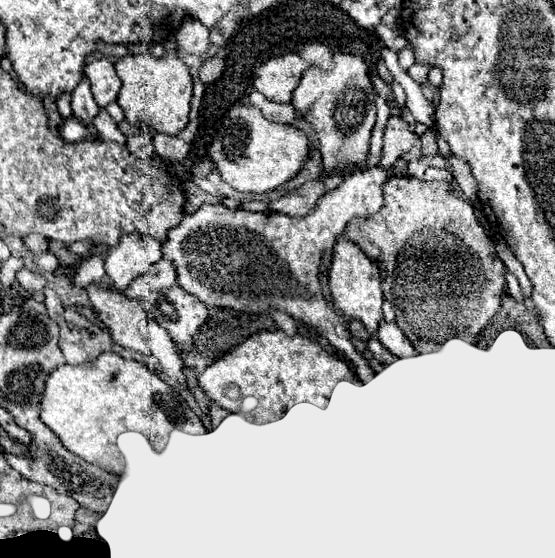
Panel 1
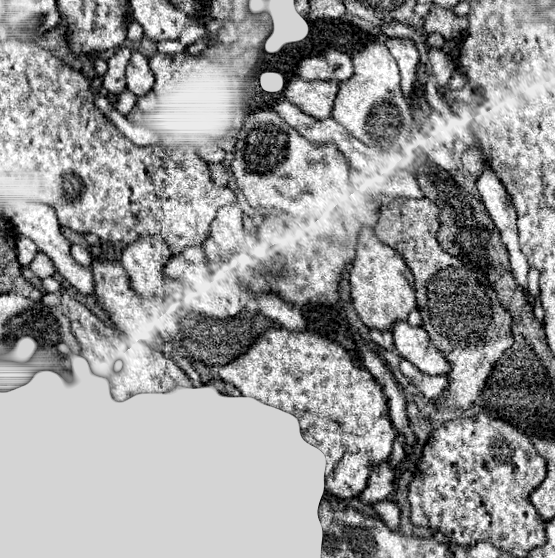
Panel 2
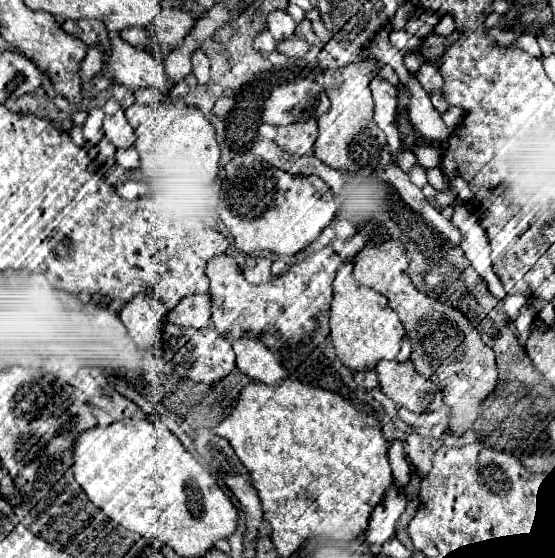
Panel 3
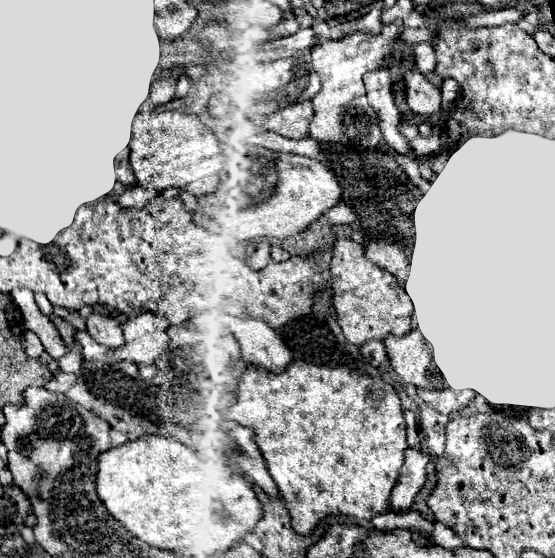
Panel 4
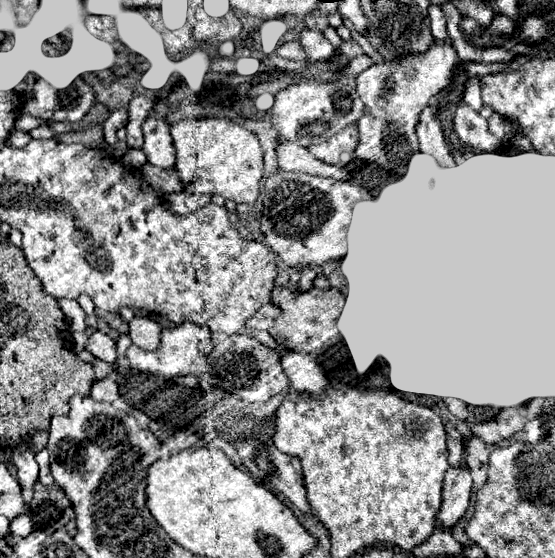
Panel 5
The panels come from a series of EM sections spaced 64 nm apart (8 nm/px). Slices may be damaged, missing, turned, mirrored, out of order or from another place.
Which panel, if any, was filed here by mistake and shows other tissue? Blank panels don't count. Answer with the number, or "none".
none

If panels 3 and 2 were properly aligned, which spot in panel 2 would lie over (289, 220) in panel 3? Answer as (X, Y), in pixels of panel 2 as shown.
(302, 181)

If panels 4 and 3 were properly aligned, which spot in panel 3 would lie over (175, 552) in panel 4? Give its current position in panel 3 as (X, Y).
(153, 540)

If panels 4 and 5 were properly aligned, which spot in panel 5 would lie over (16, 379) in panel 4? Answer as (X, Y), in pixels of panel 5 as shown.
(60, 385)

